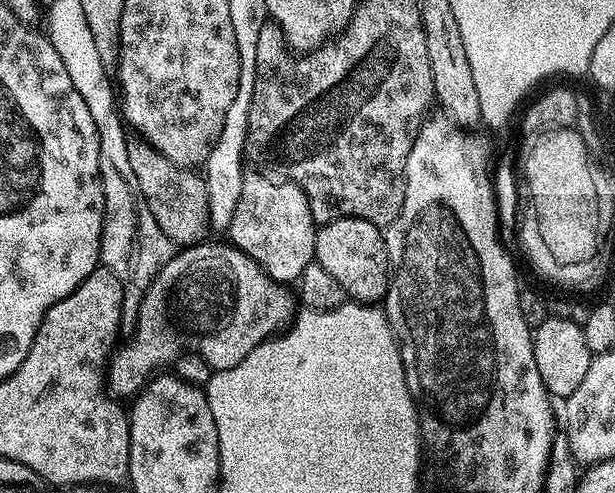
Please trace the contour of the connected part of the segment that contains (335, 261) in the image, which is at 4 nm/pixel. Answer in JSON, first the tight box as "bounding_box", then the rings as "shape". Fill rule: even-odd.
{"bounding_box":[314,219,391,305],"shape":[[[335,219],[324,223],[315,232],[314,262],[321,265],[345,289],[348,300],[364,305],[375,305],[387,298],[387,287],[391,284],[391,273],[387,262],[387,240],[377,225],[364,219]]]}

